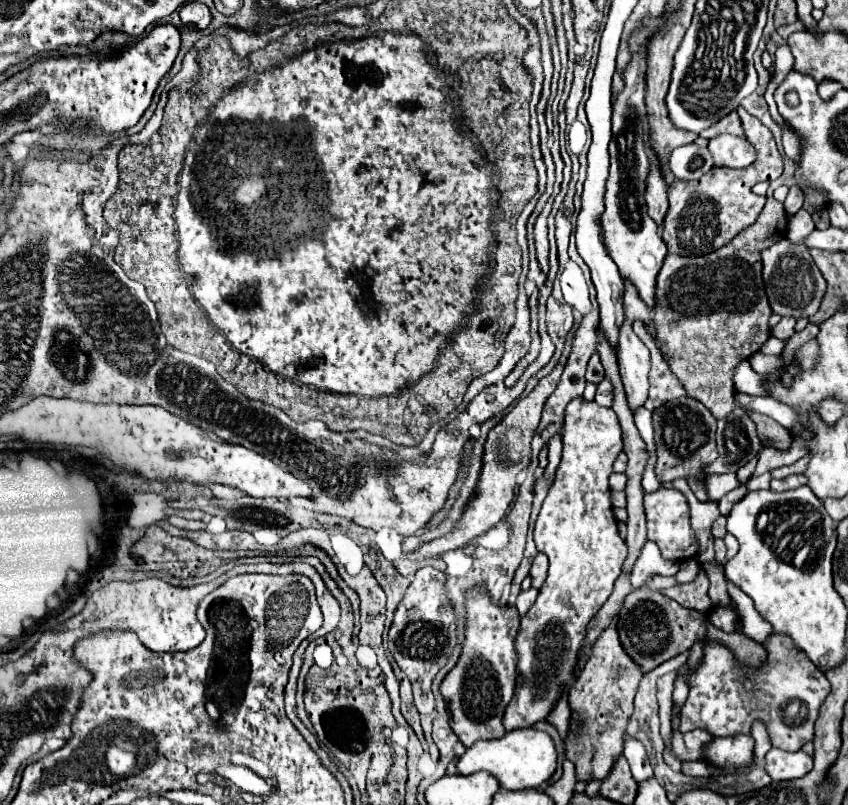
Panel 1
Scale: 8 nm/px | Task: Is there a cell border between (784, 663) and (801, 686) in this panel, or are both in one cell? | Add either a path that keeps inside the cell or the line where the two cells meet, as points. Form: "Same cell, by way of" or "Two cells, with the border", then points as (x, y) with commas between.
Same cell, by way of (791, 675)

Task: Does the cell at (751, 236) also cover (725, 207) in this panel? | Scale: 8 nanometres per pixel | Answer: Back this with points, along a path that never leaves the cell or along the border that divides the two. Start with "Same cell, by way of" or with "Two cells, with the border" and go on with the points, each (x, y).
Two cells, with the border (669, 254), (702, 256), (727, 245), (736, 235), (739, 235), (746, 227), (751, 227), (758, 220), (767, 199)

